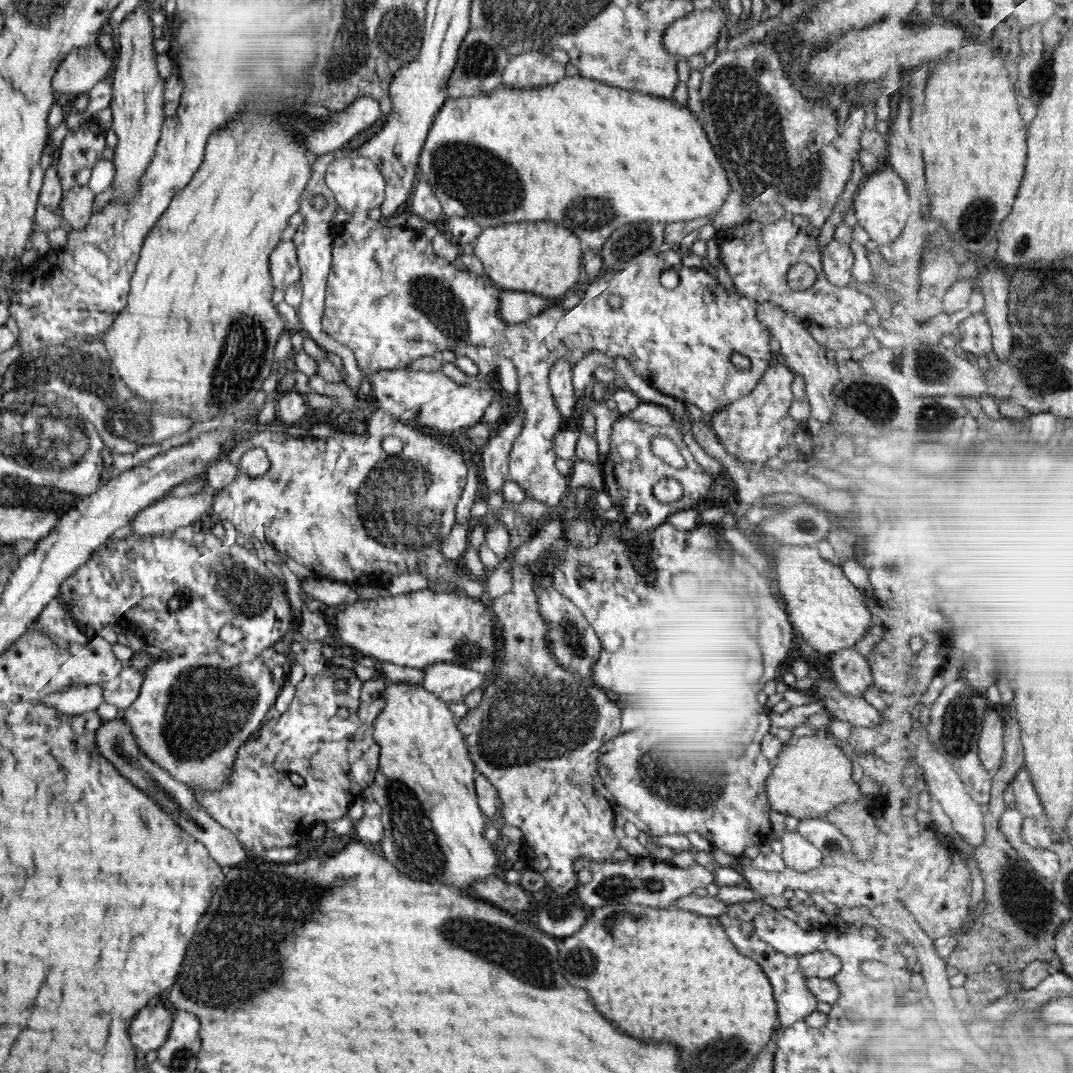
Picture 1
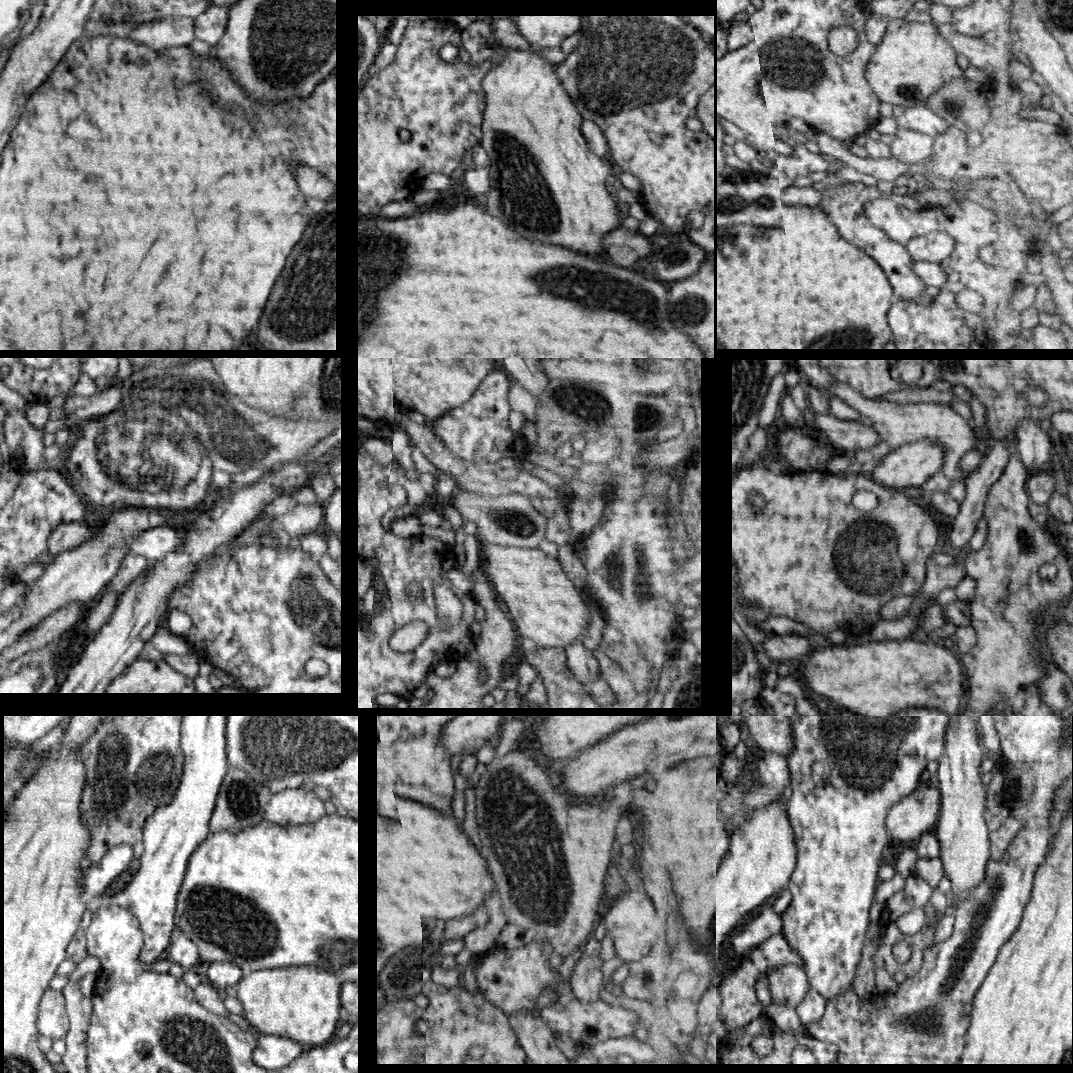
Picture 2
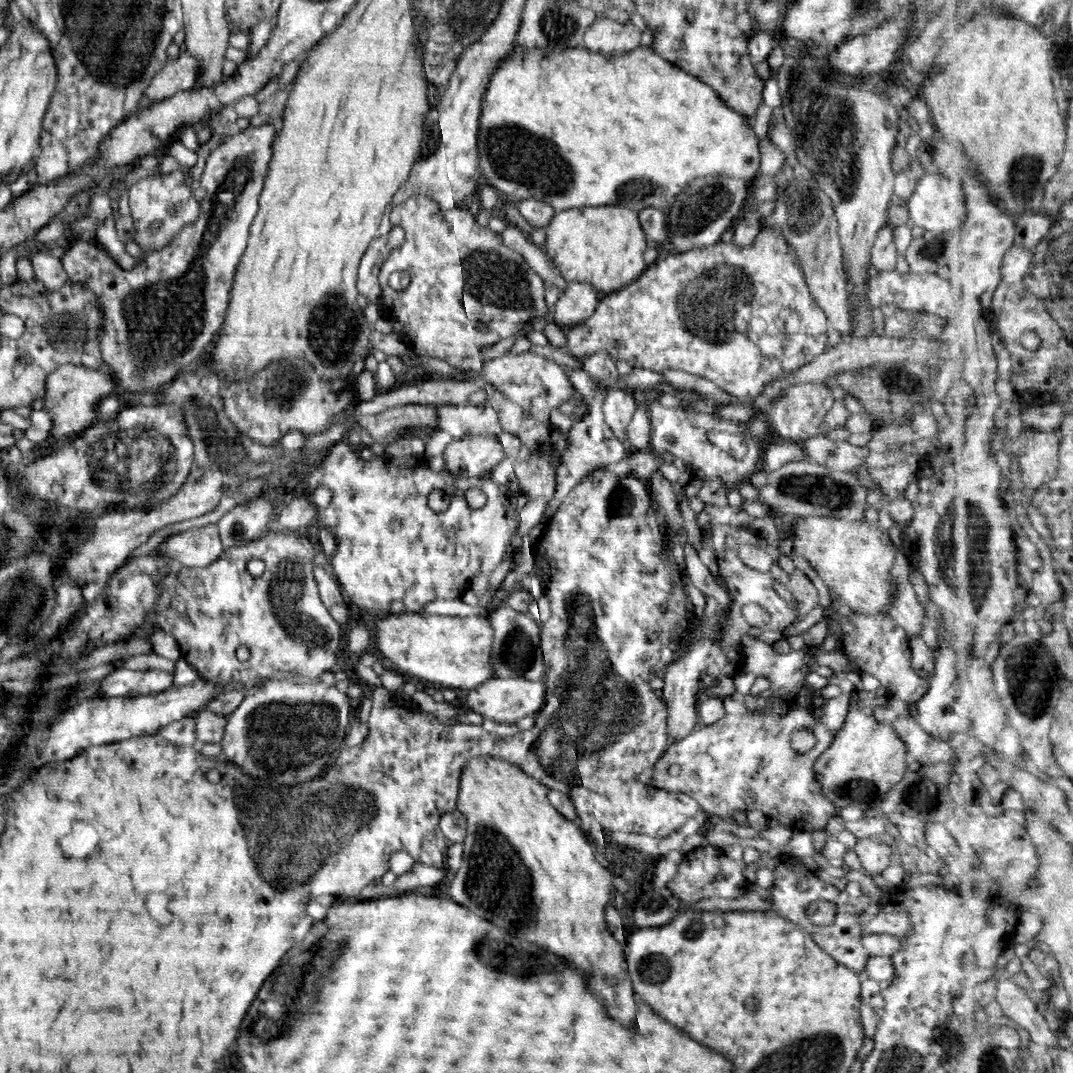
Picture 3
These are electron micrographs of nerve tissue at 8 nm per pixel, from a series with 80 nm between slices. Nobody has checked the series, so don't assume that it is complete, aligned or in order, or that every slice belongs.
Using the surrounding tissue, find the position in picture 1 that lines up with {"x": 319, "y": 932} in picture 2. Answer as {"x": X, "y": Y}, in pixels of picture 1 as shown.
{"x": 559, "y": 193}

